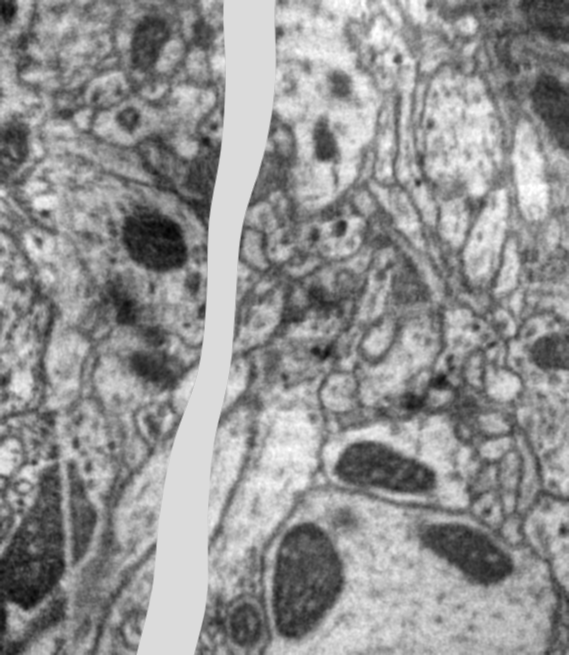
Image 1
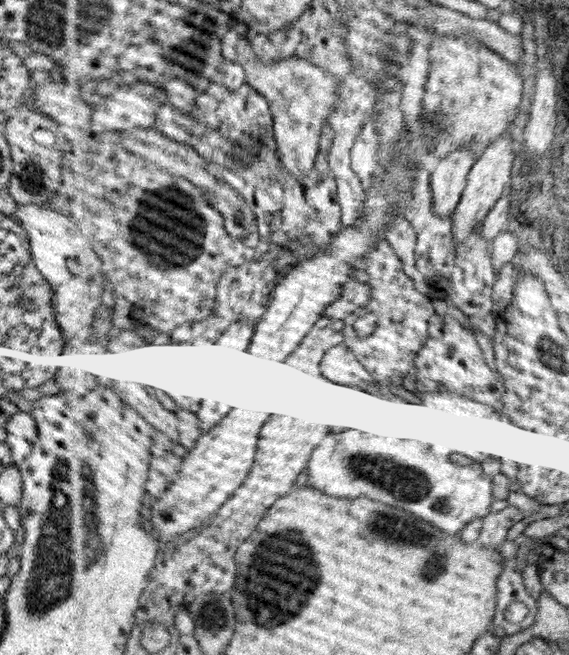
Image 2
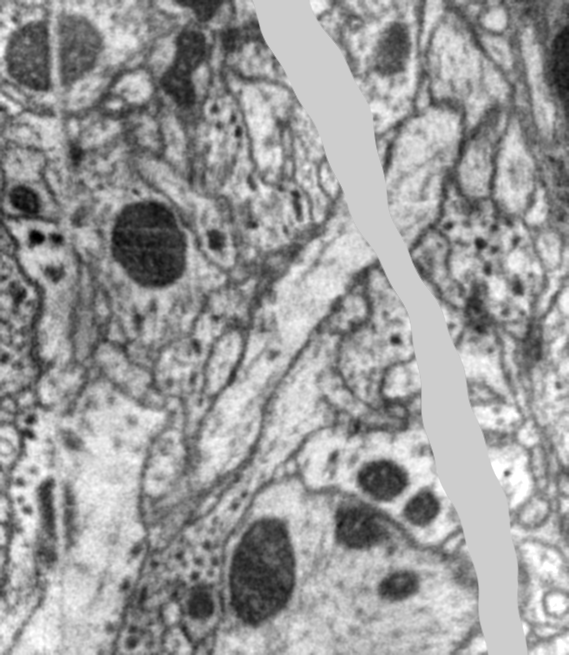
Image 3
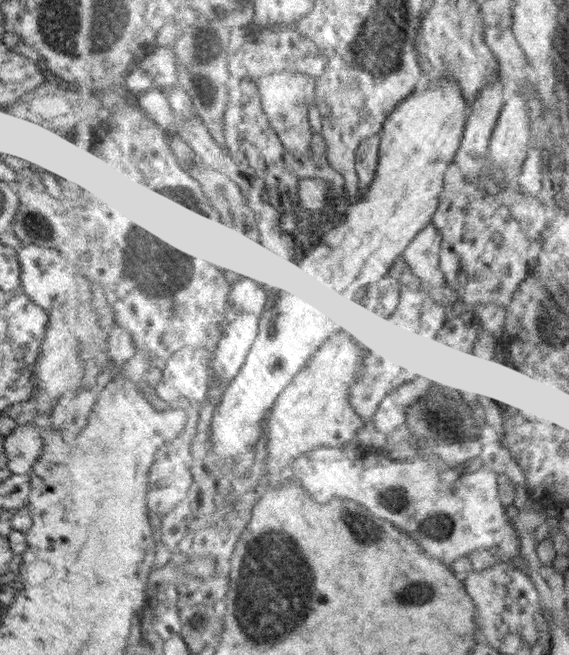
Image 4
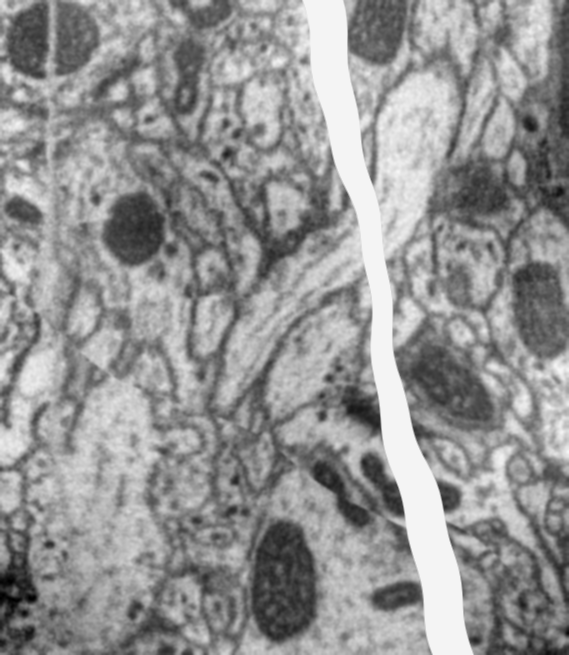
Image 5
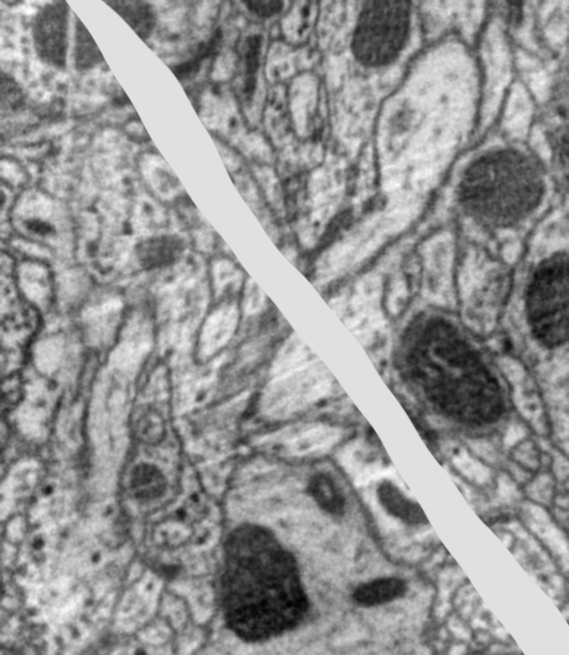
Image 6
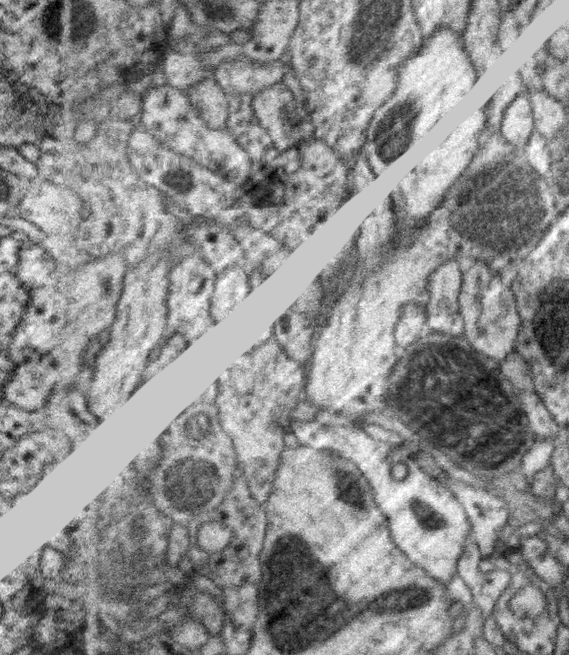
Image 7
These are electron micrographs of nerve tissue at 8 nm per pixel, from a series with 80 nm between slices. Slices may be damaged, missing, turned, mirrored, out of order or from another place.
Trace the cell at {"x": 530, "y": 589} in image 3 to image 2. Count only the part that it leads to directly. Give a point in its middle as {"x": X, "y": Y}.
{"x": 512, "y": 585}

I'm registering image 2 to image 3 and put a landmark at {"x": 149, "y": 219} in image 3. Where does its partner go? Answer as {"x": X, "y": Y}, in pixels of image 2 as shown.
{"x": 170, "y": 203}

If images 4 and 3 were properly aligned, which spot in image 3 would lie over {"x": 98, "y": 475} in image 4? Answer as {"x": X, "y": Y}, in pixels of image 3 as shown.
{"x": 86, "y": 466}

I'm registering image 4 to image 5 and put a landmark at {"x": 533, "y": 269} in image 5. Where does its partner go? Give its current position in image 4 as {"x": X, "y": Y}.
{"x": 555, "y": 261}

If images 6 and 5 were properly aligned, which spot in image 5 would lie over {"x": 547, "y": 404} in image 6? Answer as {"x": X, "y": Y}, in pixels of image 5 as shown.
{"x": 549, "y": 413}

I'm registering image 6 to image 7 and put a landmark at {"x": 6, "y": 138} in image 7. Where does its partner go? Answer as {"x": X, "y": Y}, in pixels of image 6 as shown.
{"x": 5, "y": 151}

